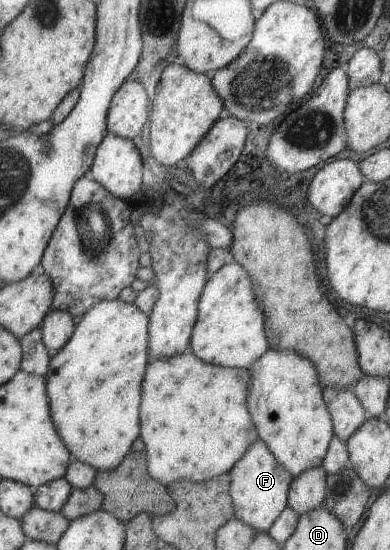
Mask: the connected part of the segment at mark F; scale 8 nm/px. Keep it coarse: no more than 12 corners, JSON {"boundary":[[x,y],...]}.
{"boundary":[[257,438],[228,470],[234,518],[265,531],[292,476]]}

